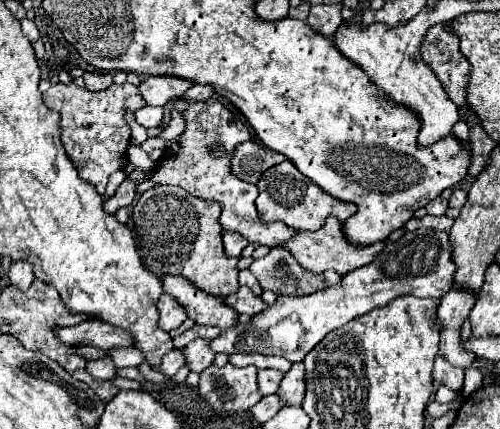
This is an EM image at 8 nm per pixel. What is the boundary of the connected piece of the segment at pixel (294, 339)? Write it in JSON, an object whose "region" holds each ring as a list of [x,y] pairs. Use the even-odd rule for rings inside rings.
{"region":[[[415,230],[405,232],[405,236],[393,244],[385,244],[383,252],[375,256],[375,260],[359,270],[349,272],[341,278],[339,284],[329,286],[327,290],[319,290],[309,296],[279,296],[273,306],[269,306],[263,314],[253,316],[247,324],[235,324],[231,330],[221,332],[219,338],[211,340],[209,346],[213,352],[225,352],[225,354],[275,354],[283,356],[289,362],[301,362],[331,330],[341,328],[345,322],[371,312],[377,306],[383,306],[399,296],[417,296],[417,298],[443,298],[453,286],[453,274],[455,264],[451,264],[451,240],[449,232],[443,230]]]}

